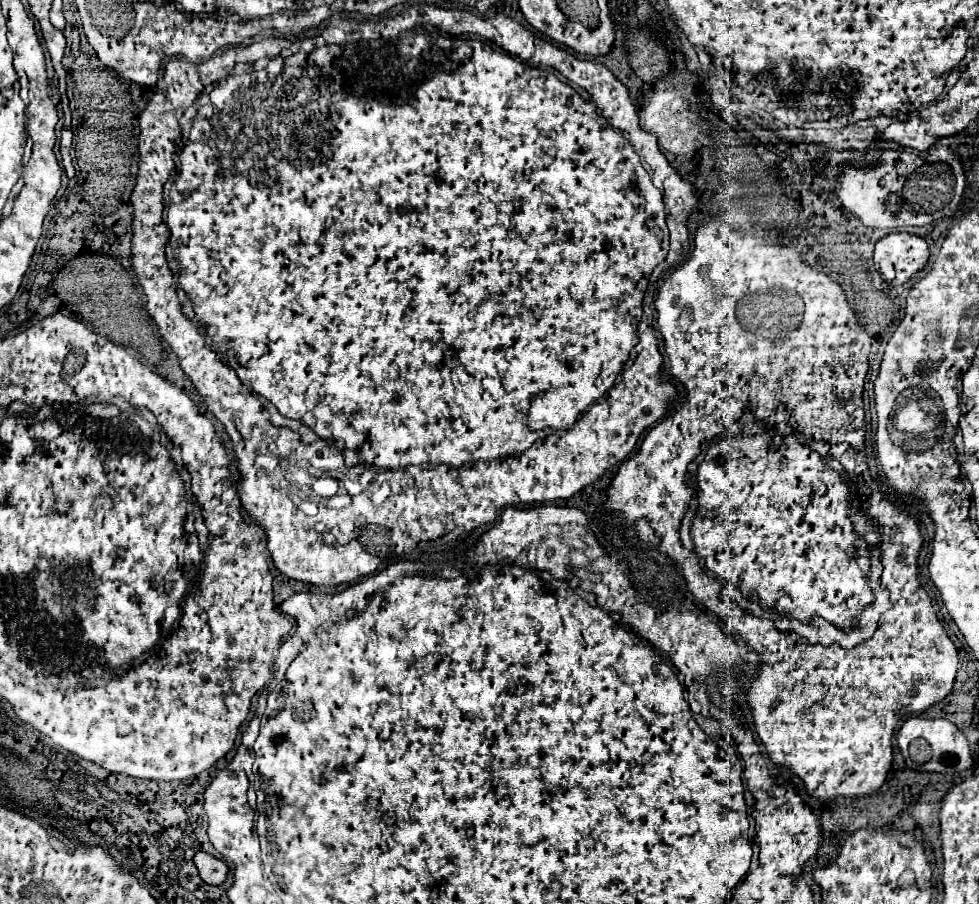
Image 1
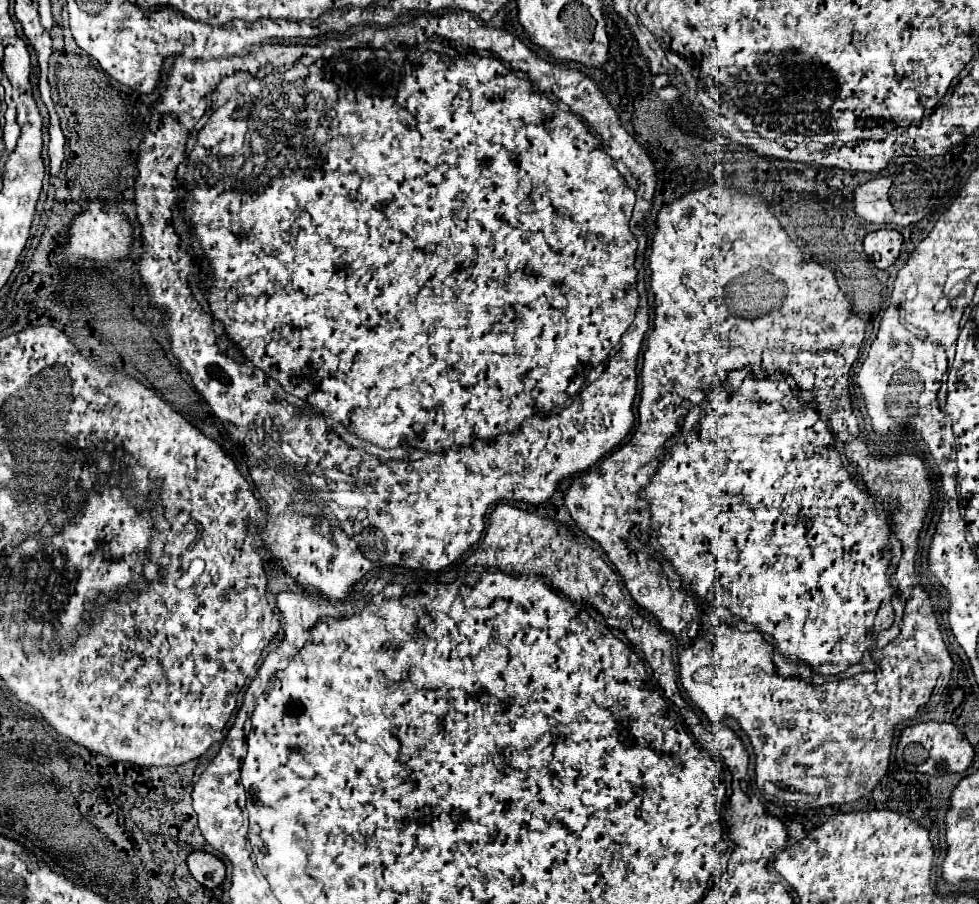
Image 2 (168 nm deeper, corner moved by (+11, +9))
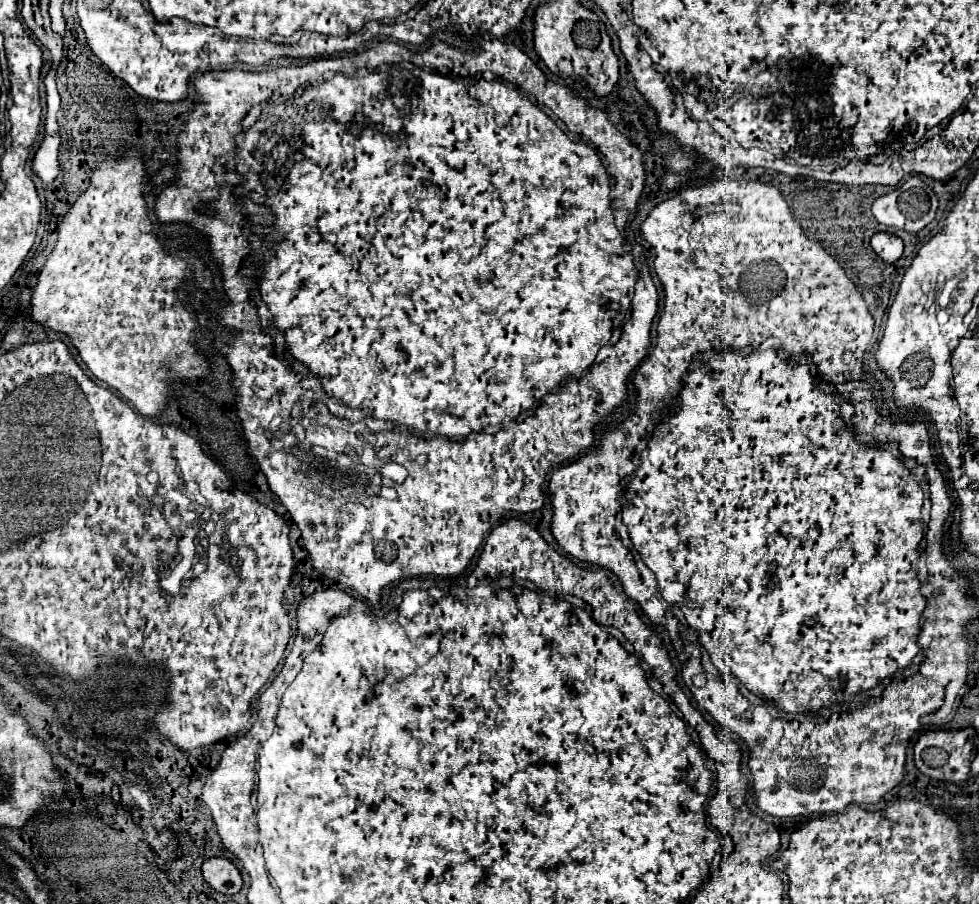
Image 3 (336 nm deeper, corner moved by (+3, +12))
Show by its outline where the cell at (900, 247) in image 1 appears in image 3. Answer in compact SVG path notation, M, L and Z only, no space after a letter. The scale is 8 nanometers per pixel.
M878 232L878 234L874 234L872 240L870 240L870 244L872 244L874 252L876 252L884 262L888 262L888 264L894 264L894 262L902 256L902 248L904 248L902 240L900 240L898 236L894 236L894 234L888 234L888 232Z

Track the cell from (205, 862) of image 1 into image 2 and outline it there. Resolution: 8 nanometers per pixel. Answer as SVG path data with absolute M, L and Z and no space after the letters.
M192 851L186 859L192 877L204 887L218 887L224 881L224 863L206 851Z

